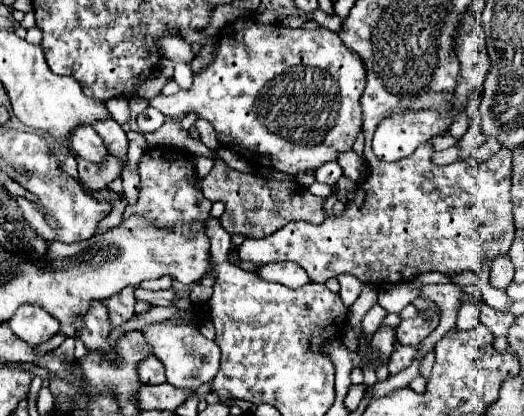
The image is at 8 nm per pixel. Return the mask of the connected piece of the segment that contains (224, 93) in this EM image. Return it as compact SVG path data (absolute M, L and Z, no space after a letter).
M240 16L234 22L224 26L224 34L218 38L218 46L214 50L214 60L206 68L202 68L198 74L194 74L194 82L188 90L180 90L172 96L166 96L166 98L152 98L150 104L168 118L178 118L178 116L194 112L196 116L208 120L214 126L220 146L224 146L228 150L234 150L248 164L252 164L256 168L274 168L274 170L298 176L298 174L306 174L310 170L318 170L322 164L326 164L330 160L336 160L340 152L346 152L346 150L352 148L356 136L362 130L360 96L362 96L364 86L366 86L366 72L362 70L362 62L358 62L358 56L354 52L346 50L346 46L342 44L342 40L338 38L336 32L330 32L326 28L316 28L316 30L298 28L298 30L292 30L292 28L286 28L286 26L280 26L280 24L262 24L262 22L256 22L250 16Z

